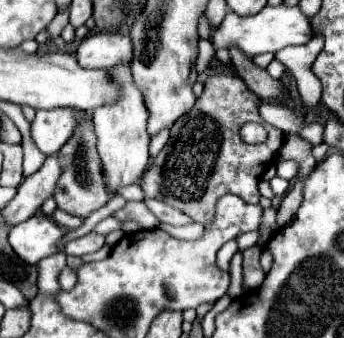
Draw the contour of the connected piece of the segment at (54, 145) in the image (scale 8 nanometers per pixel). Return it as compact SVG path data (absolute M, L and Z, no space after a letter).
M50 109L50 111L36 111L36 117L30 125L30 137L34 145L44 155L54 155L72 129L76 129L76 117L88 117L88 113L72 113L72 109Z

